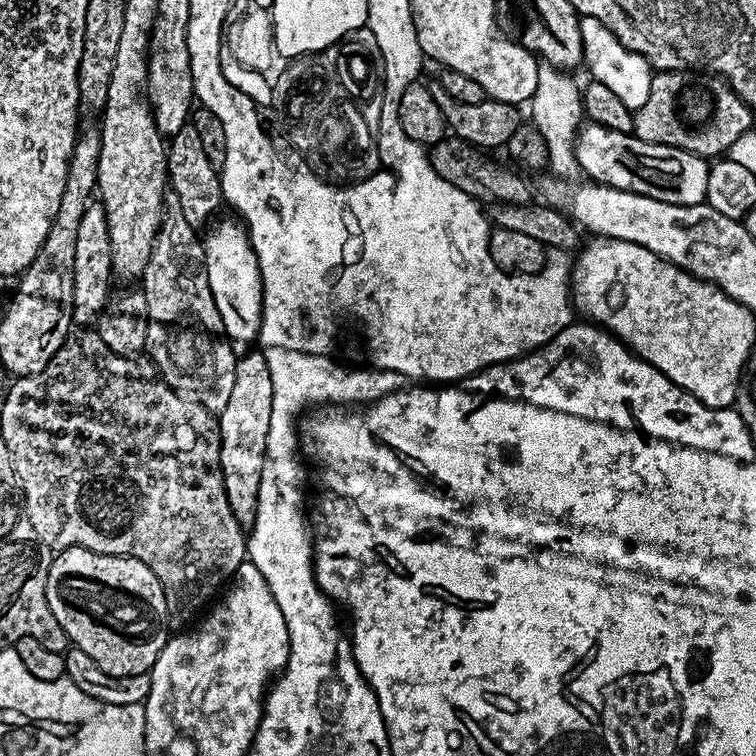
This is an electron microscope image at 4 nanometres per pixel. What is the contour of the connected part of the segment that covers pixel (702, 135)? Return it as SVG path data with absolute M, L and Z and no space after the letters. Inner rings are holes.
M657 71L650 82L650 94L632 118L635 139L651 144L665 144L687 152L697 152L705 158L720 158L742 134L753 127L754 113L744 105L744 99L716 74Z

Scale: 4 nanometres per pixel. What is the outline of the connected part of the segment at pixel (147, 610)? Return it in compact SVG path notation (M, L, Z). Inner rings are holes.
M59 549L46 574L46 602L69 641L111 676L151 672L170 635L166 598L154 570L129 556Z

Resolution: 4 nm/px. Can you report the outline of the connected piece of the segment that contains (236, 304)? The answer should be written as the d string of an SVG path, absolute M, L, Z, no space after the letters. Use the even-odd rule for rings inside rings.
M217 219L207 229L208 237L205 235L202 243L210 294L214 294L214 306L222 318L223 333L233 345L239 346L248 344L251 340L253 343L259 337L264 287L248 230L239 219L231 219Z

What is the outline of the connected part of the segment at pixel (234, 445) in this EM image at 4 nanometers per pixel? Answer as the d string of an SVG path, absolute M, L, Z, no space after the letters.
M259 350L241 355L234 370L234 386L226 401L226 410L218 413L220 430L220 469L226 486L230 510L241 528L251 529L258 510L258 482L262 482L262 466L266 458L266 438L270 434L270 410L274 402L274 382L270 382L270 366Z

